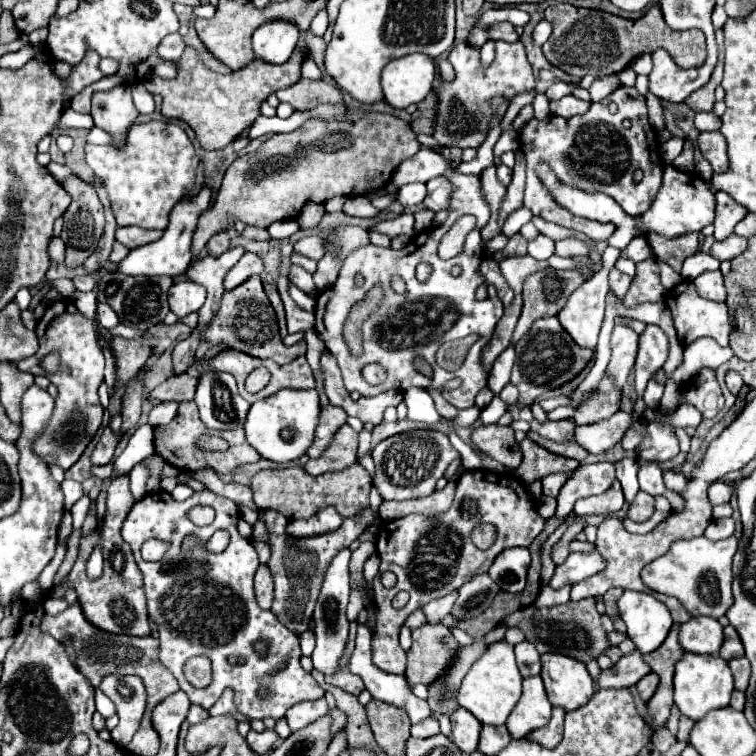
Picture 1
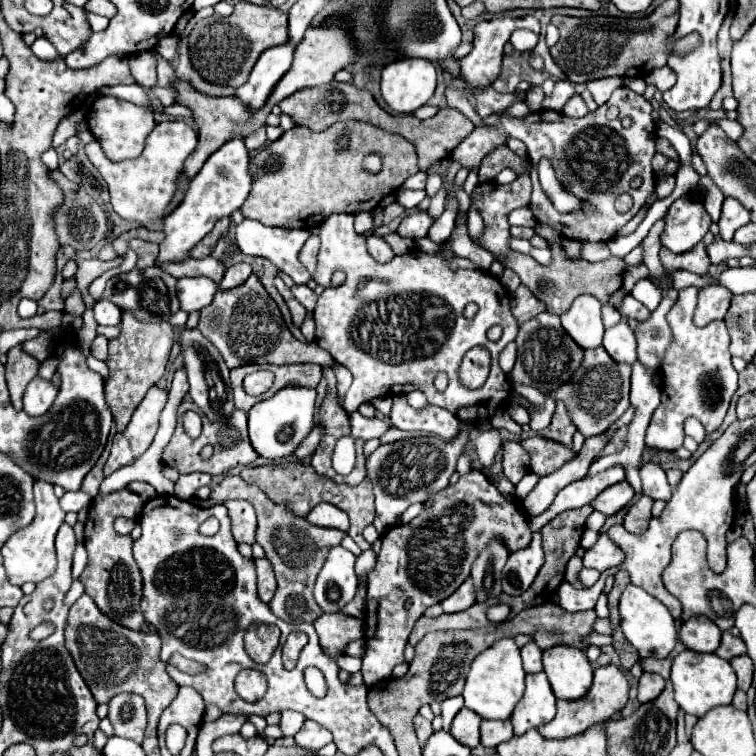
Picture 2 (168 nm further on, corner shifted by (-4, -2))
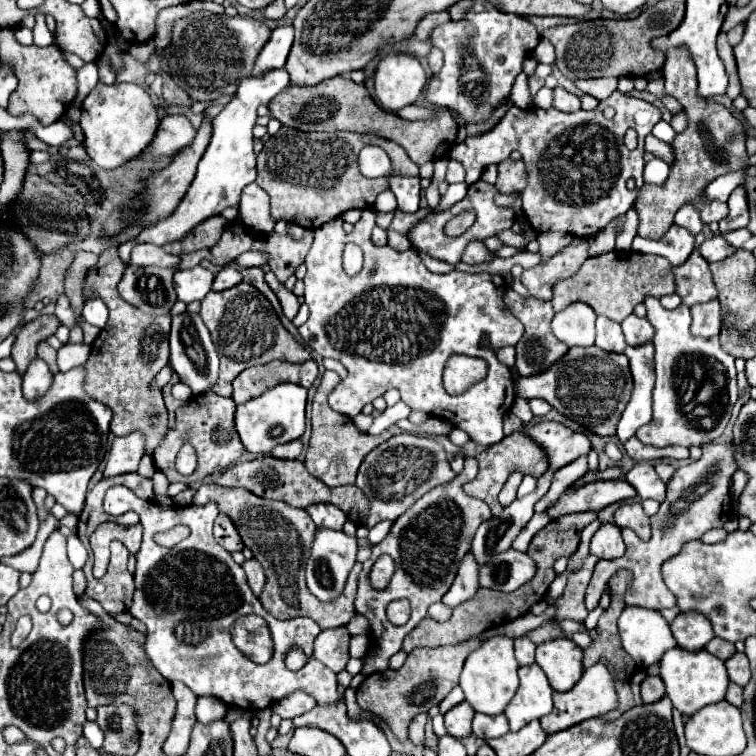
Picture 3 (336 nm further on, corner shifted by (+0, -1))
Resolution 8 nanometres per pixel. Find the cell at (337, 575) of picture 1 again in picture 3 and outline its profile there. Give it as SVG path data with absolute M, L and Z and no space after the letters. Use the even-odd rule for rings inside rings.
M317 527L311 555L307 559L305 567L305 577L307 577L307 587L309 591L319 599L319 601L331 601L335 599L347 581L347 575L355 563L355 553L357 553L357 537L349 537L343 531L327 529L327 527Z

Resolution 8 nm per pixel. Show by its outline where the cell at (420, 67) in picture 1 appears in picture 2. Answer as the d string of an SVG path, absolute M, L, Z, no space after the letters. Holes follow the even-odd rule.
M395 60L381 72L381 94L395 112L411 114L429 102L435 92L435 80L437 70L431 60Z

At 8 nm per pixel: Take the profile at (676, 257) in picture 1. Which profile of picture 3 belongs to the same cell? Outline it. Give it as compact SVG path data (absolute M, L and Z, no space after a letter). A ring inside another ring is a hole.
M697 249L683 265L675 267L673 271L677 279L677 295L687 307L717 299L717 287L713 283L709 263L699 255Z

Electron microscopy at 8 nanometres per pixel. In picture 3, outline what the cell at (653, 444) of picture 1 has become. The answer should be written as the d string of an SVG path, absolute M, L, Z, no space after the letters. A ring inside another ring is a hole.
M647 297L645 299L645 307L647 307L647 321L655 329L653 345L655 345L655 373L657 373L657 381L655 381L655 389L653 389L653 419L645 427L641 427L637 431L637 439L641 443L653 445L653 447L667 447L667 445L683 445L683 447L697 445L697 447L701 447L705 443L715 441L725 431L725 427L729 423L729 417L731 417L731 409L733 409L733 405L737 401L735 357L731 357L729 353L725 353L721 349L719 337L713 337L711 341L691 337L691 333L689 333L689 307L687 305L679 305L677 309L669 311L669 309L661 307L659 299ZM701 393L711 395L711 401L721 403L721 405L693 403Z

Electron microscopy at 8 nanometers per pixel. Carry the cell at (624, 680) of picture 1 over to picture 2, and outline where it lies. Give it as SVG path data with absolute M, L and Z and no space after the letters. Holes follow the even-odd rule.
M609 664L609 666L603 666L603 668L597 668L595 670L595 678L593 678L593 686L589 688L589 692L575 700L575 702L567 702L567 700L557 700L557 714L551 722L543 724L539 730L541 736L545 738L569 738L585 728L589 728L591 724L599 722L599 720L607 720L609 716L613 716L615 712L619 712L625 702L627 702L627 694L629 694L629 678L625 676L625 672L615 666L615 664Z

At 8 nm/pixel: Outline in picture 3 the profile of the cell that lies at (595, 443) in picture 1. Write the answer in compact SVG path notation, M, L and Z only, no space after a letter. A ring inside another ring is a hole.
M581 457L581 459L575 459L573 463L569 463L569 467L563 467L561 471L555 471L553 473L553 481L551 481L551 487L547 491L547 495L535 505L535 511L537 513L543 513L549 505L553 505L559 495L571 487L575 481L581 479L581 475L587 473L587 457Z

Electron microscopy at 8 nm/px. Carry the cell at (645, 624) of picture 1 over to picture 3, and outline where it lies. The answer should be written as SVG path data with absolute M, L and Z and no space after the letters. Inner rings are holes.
M643 607L623 609L619 617L619 637L621 647L643 669L657 663L667 649L673 649L677 645L663 615L659 611Z

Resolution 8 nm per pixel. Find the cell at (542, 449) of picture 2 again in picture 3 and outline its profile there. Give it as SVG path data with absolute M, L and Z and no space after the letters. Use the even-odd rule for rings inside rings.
M523 433L509 435L509 437L505 437L501 443L497 443L497 445L493 445L493 447L485 449L483 453L477 455L477 461L479 461L479 473L477 473L477 477L475 477L471 483L465 485L465 491L467 491L471 497L483 499L483 501L489 505L489 509L491 509L493 515L499 515L504 509L498 502L497 497L499 491L501 491L503 485L505 485L507 477L509 477L513 471L519 471L519 473L523 473L523 475L531 475L531 477L539 479L539 477L547 471L547 467L549 467L543 449L537 447L537 443L533 443L533 441L531 441L527 435L523 435Z

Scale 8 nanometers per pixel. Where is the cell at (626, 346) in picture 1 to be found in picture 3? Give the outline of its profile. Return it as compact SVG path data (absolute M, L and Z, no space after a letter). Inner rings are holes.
M597 317L597 339L595 345L603 351L611 353L623 353L627 343L621 331L621 325L617 321L611 321L607 317Z

